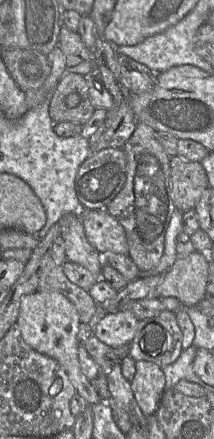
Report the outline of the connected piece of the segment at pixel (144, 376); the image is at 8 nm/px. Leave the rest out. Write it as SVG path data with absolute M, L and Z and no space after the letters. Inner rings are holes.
M138 360L131 388L134 397L145 416L155 414L162 394L166 390L165 374L157 364Z

